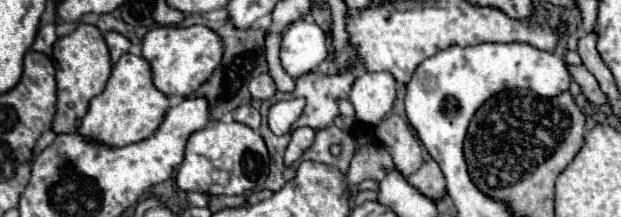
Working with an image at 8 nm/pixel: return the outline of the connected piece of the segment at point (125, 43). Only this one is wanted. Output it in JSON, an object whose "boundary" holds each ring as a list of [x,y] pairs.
{"boundary":[[[105,32],[105,42],[109,46],[113,64],[131,48],[131,42],[123,34],[117,34],[117,32]]]}

